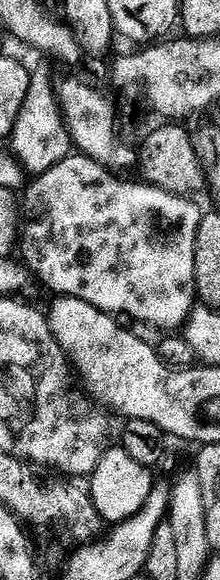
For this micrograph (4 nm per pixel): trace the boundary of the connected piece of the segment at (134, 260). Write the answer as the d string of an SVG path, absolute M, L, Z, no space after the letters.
M70 153L63 161L59 161L47 173L36 176L32 180L33 184L25 191L25 201L23 197L23 230L19 236L19 254L21 253L24 266L28 268L34 276L37 275L50 287L57 297L68 297L87 301L95 309L106 312L114 317L130 315L133 319L138 319L141 323L150 323L153 327L173 327L169 329L184 328L190 320L190 315L197 299L196 289L196 239L199 233L203 208L193 197L176 195L171 191L164 191L159 187L151 187L144 181L137 183L124 183L121 179L116 179L109 167L104 163L98 163L96 159L82 157L77 153Z

